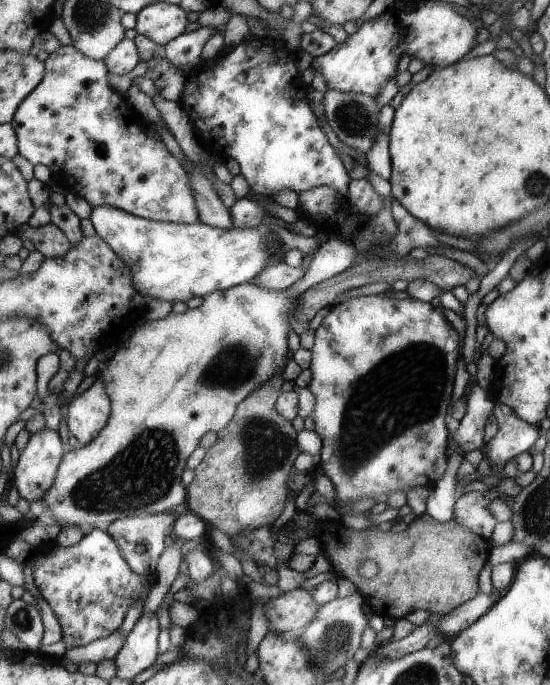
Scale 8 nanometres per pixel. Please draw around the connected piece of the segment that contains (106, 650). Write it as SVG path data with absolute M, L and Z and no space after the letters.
M120 629L115 630L111 635L96 639L87 645L68 648L62 661L66 658L73 662L99 662L104 659L113 659L125 645L126 637L127 634L125 635Z

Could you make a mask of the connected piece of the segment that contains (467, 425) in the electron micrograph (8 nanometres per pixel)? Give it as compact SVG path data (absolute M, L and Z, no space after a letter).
M478 383L470 390L466 399L467 411L459 422L459 427L452 432L452 441L458 445L461 455L466 455L472 450L480 450L484 443L484 425L494 408L495 401L488 395L488 391Z

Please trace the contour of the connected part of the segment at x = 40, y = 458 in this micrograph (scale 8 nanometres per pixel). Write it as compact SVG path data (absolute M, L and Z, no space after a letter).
M45 426L30 435L16 468L12 468L10 485L29 502L42 499L56 480L63 456L64 448L58 432Z

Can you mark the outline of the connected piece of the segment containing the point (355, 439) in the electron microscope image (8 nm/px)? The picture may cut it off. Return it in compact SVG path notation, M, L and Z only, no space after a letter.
M384 294L351 298L348 302L331 306L328 315L319 328L315 330L314 345L311 348L312 362L310 365L311 380L307 386L316 398L315 431L321 436L323 447L317 458L321 472L328 476L335 486L337 501L354 501L355 499L374 499L382 493L391 495L396 491L405 494L416 486L432 487L447 472L446 448L448 448L448 431L446 430L446 412L452 398L452 384L456 376L456 362L462 348L462 338L454 330L450 321L444 318L442 306L436 308L412 297L404 299L385 298Z

